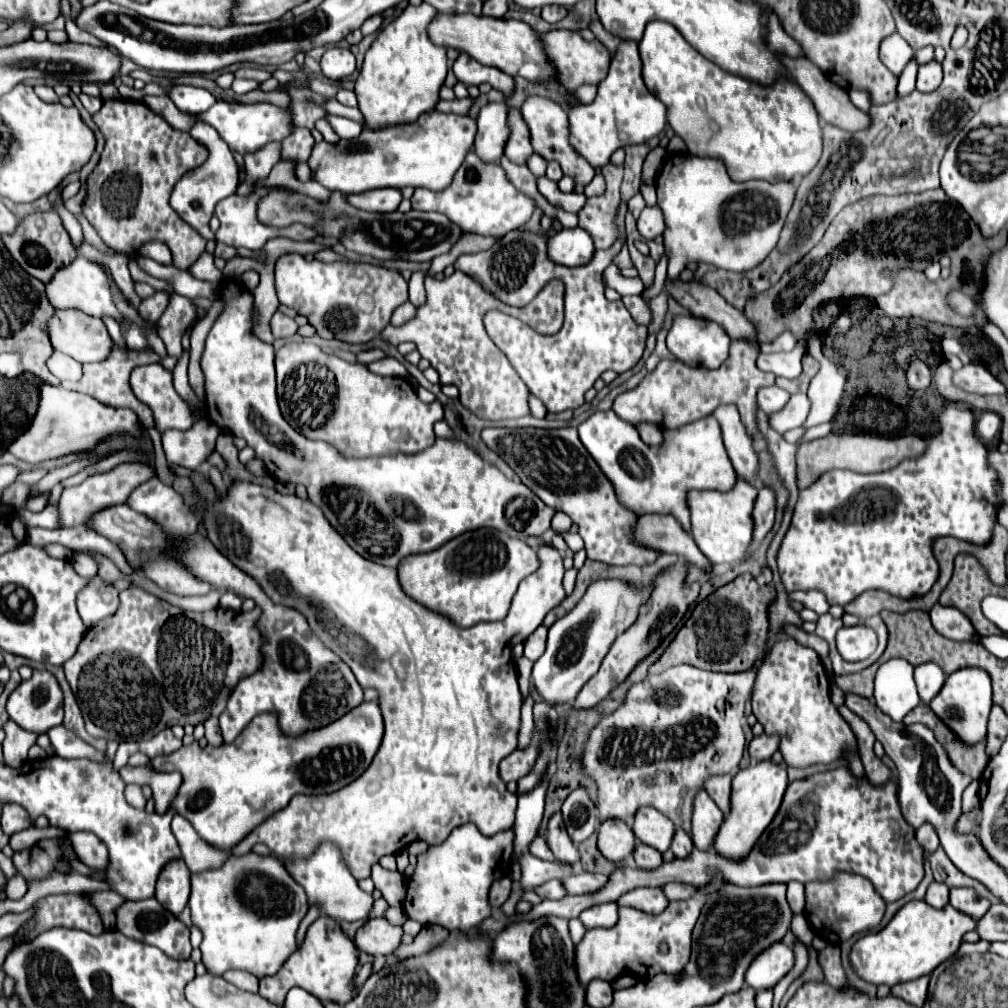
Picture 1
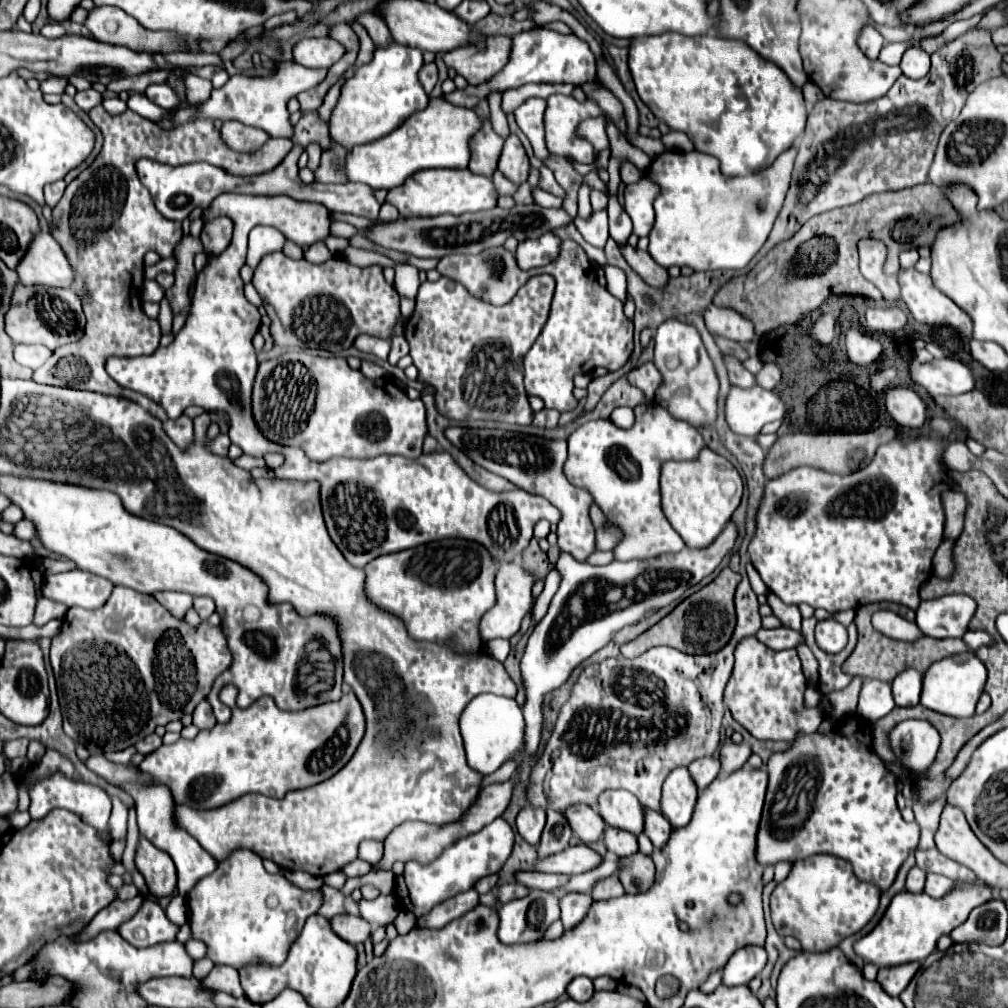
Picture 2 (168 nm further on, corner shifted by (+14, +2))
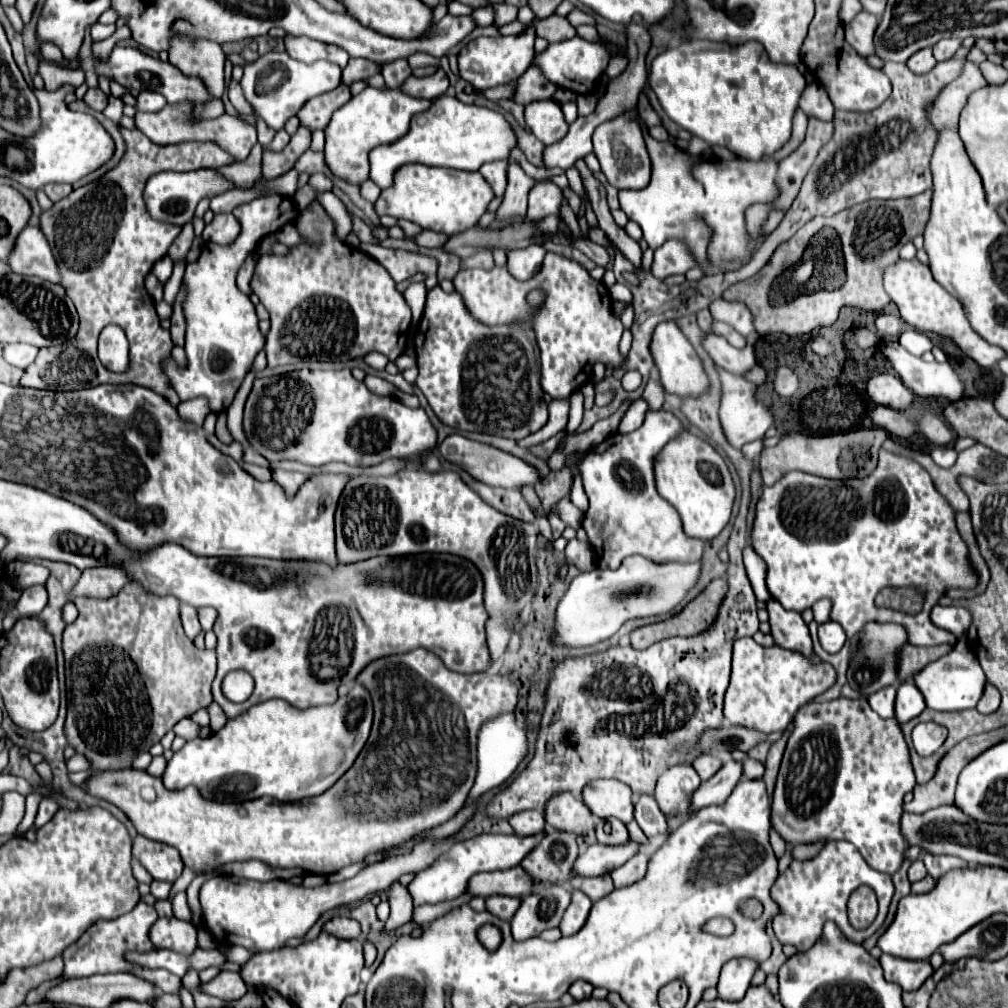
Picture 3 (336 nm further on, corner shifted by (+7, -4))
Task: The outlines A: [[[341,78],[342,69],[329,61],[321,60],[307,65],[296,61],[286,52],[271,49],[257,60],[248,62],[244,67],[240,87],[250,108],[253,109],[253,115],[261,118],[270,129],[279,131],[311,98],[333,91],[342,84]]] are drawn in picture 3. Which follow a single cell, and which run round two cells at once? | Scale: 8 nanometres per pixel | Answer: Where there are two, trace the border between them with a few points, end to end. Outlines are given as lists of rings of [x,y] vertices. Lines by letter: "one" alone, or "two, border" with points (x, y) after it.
A: one

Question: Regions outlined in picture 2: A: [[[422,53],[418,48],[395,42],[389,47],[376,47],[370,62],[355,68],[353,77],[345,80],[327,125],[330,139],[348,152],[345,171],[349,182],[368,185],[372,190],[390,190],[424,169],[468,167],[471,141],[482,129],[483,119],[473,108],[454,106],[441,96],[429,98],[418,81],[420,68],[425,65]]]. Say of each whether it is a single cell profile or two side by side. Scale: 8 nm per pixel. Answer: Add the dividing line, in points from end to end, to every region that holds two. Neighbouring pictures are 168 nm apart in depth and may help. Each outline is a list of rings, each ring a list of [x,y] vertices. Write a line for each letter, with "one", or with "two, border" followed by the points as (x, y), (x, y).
A: two, border (429, 98), (423, 109), (415, 111), (395, 129), (370, 142), (356, 144), (348, 152)

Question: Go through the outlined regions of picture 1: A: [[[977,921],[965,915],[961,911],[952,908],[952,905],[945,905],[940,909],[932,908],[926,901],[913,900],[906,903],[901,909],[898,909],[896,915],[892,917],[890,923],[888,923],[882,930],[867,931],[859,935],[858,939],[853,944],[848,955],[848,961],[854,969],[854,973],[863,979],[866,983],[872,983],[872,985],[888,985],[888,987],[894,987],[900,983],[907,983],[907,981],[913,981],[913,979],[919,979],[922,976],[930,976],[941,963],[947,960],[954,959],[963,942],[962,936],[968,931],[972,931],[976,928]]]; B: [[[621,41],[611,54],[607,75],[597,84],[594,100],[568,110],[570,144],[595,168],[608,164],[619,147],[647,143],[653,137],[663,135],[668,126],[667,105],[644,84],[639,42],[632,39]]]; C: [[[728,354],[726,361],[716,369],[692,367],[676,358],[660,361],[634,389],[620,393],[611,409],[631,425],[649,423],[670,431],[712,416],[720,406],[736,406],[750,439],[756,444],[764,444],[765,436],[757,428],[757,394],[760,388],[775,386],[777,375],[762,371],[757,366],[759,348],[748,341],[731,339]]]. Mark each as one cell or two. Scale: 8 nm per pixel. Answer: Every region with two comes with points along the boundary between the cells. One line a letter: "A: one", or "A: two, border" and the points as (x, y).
A: one
B: one
C: one

